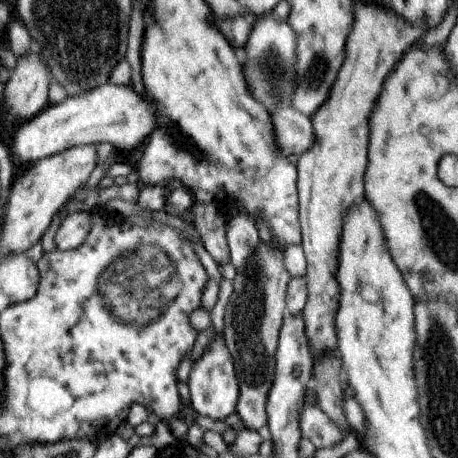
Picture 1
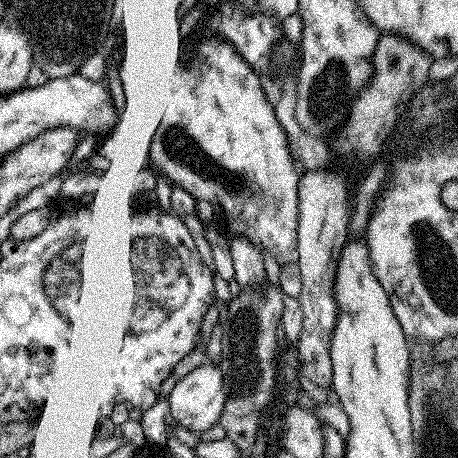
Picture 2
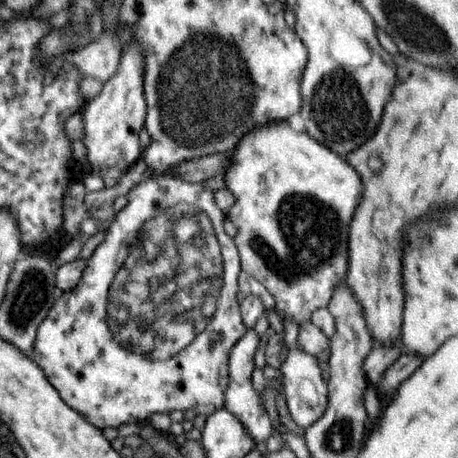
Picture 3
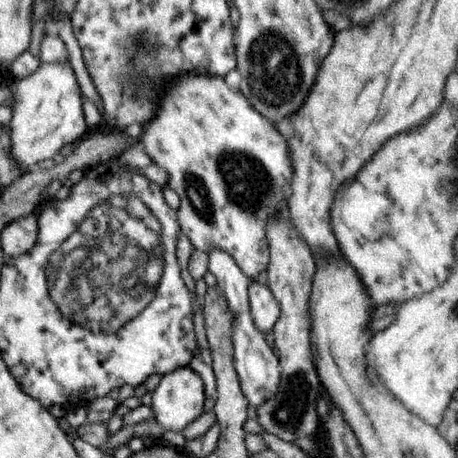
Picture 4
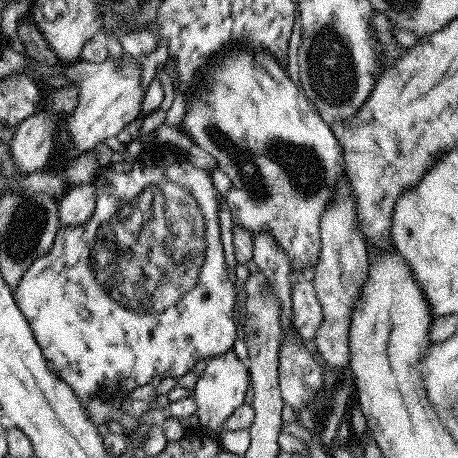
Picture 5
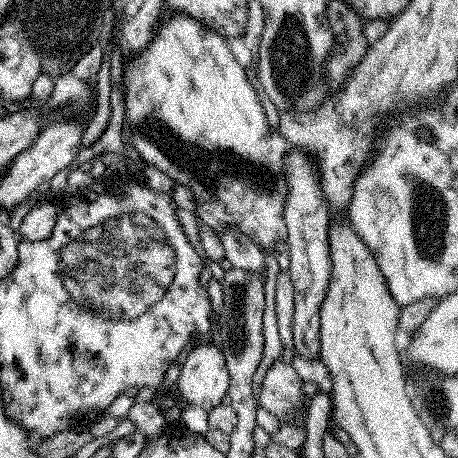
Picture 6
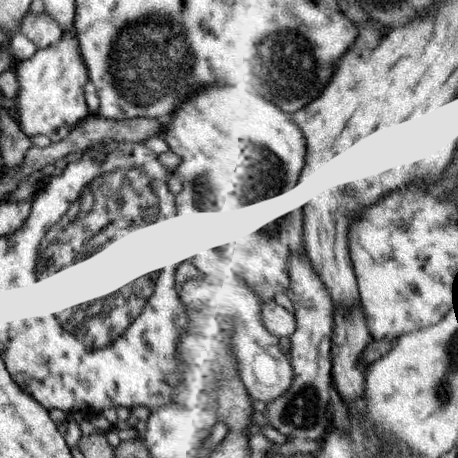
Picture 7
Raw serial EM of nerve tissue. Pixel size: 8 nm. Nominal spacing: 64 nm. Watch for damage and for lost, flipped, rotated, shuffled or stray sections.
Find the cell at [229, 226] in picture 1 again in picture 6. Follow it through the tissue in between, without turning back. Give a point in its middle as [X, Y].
[242, 253]

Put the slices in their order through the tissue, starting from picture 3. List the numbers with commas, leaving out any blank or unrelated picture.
3, 7, 4, 5, 6, 2, 1

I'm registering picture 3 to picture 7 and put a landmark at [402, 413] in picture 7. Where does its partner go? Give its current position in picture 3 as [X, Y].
[450, 415]

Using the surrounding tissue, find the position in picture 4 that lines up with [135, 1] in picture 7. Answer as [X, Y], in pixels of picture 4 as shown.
[123, 5]

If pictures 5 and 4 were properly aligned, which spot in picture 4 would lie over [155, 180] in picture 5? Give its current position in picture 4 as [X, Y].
[108, 205]

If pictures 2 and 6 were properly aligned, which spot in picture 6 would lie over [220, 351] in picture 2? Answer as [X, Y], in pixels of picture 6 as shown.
[218, 319]

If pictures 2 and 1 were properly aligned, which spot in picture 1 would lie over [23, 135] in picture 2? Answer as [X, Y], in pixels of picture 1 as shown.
[50, 148]

